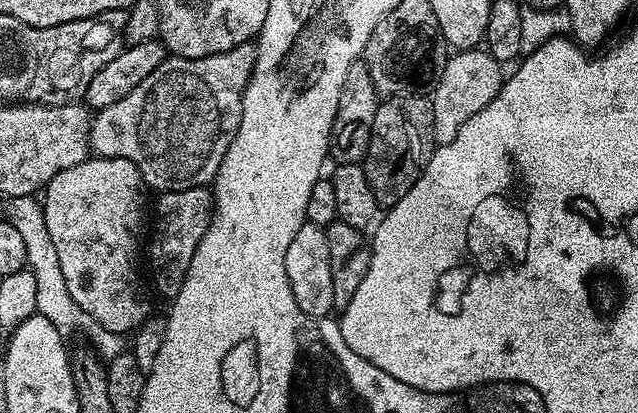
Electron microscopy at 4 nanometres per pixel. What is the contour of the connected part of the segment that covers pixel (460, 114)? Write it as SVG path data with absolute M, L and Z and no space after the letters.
M472 49L452 54L429 95L436 144L453 141L453 137L457 137L457 129L461 129L461 125L465 125L465 121L469 121L473 113L481 113L481 109L485 109L485 105L489 105L489 101L497 97L504 82L504 68L486 50Z

